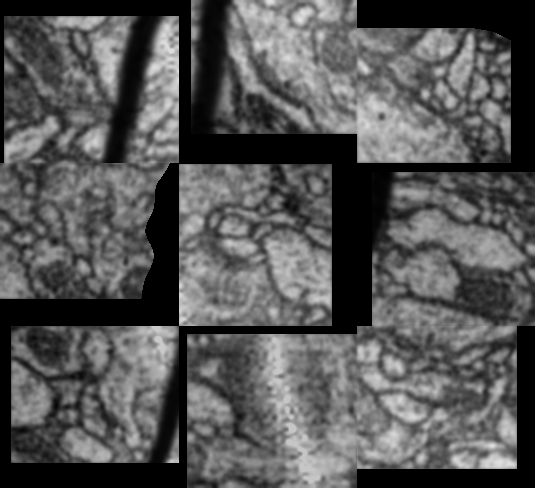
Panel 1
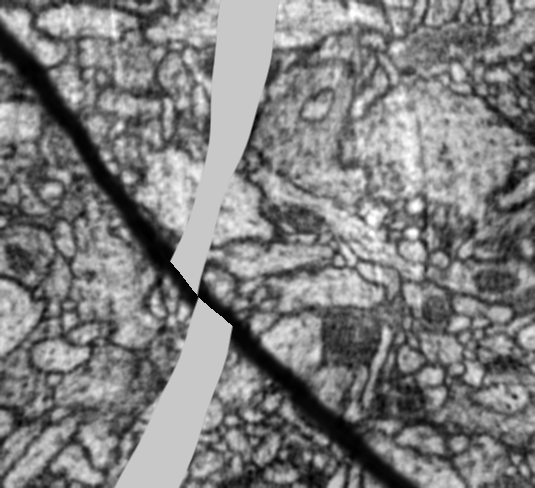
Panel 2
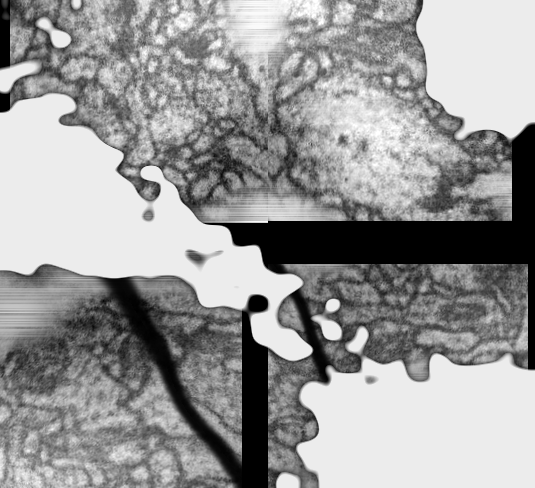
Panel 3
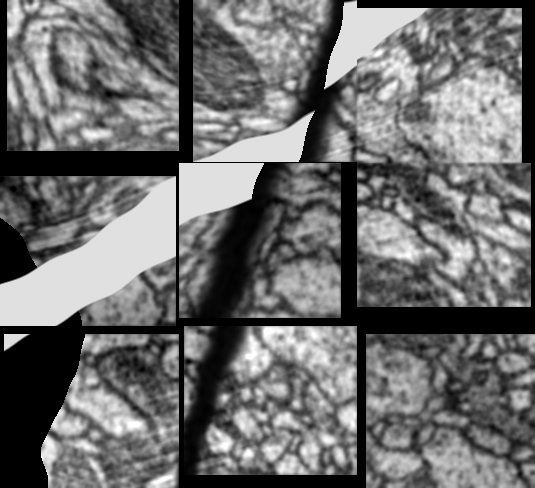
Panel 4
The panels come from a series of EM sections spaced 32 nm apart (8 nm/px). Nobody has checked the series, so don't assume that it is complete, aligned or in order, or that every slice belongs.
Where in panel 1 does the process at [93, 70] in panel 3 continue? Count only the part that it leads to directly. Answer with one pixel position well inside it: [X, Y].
[98, 427]

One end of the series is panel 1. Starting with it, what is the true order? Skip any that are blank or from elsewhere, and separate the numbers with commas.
1, 4, 2, 3

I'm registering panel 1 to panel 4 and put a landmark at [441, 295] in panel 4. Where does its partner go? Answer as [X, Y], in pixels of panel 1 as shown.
[525, 295]

